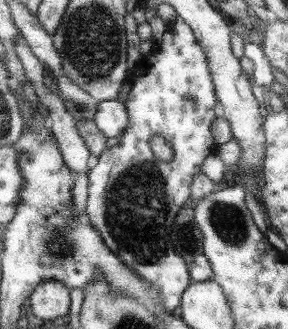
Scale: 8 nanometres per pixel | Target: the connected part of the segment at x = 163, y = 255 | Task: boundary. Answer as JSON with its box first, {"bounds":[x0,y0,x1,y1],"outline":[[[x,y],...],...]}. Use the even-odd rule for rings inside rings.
{"bounds":[87,18,218,313],"outline":[[[180,18],[167,24],[167,30],[161,42],[154,43],[154,52],[143,57],[137,67],[137,79],[130,84],[130,93],[125,98],[125,107],[129,125],[121,141],[106,149],[99,157],[99,163],[89,170],[87,215],[89,223],[108,245],[113,253],[121,257],[125,264],[137,272],[150,287],[154,287],[162,297],[163,308],[173,313],[179,307],[181,295],[189,288],[189,269],[169,245],[169,227],[177,211],[192,198],[193,178],[201,173],[201,168],[209,156],[218,152],[218,145],[212,134],[215,105],[217,105],[215,86],[209,70],[204,49],[197,42],[194,31]],[[159,135],[174,152],[174,159],[167,163],[158,161],[152,151],[152,137]]]}

